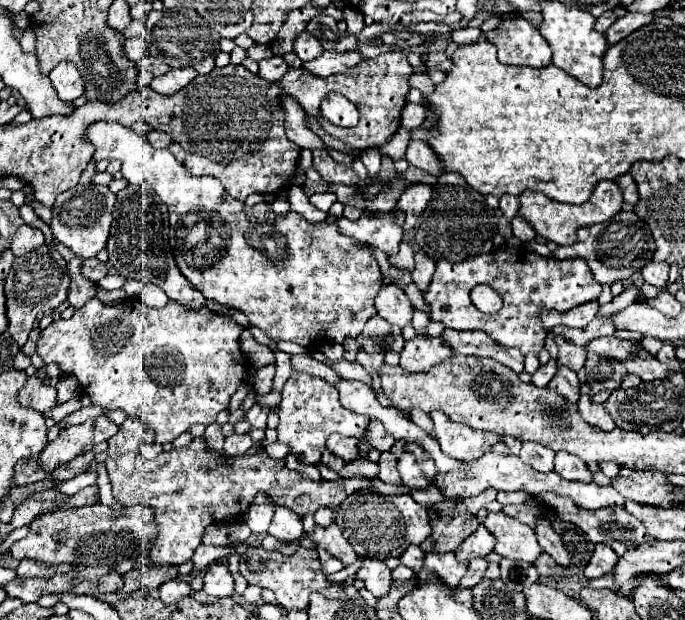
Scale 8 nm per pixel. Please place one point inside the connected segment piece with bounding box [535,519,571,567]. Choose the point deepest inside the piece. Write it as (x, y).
(548, 539)

